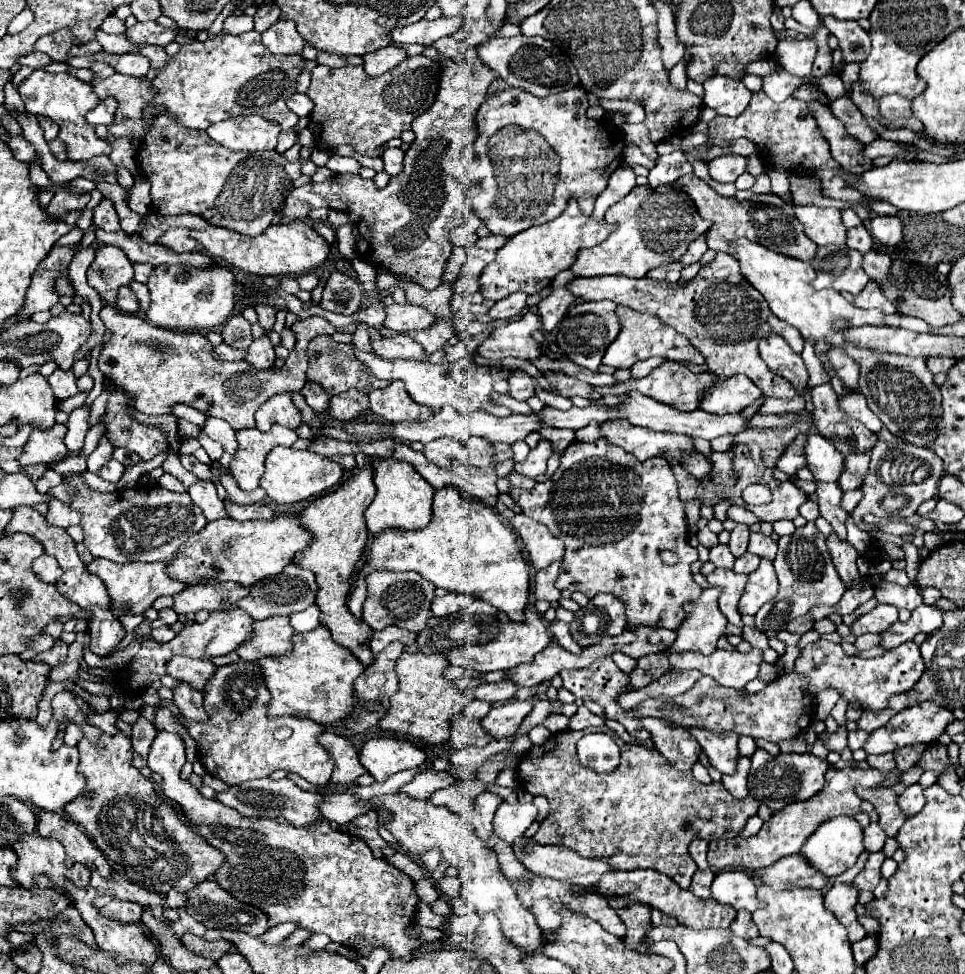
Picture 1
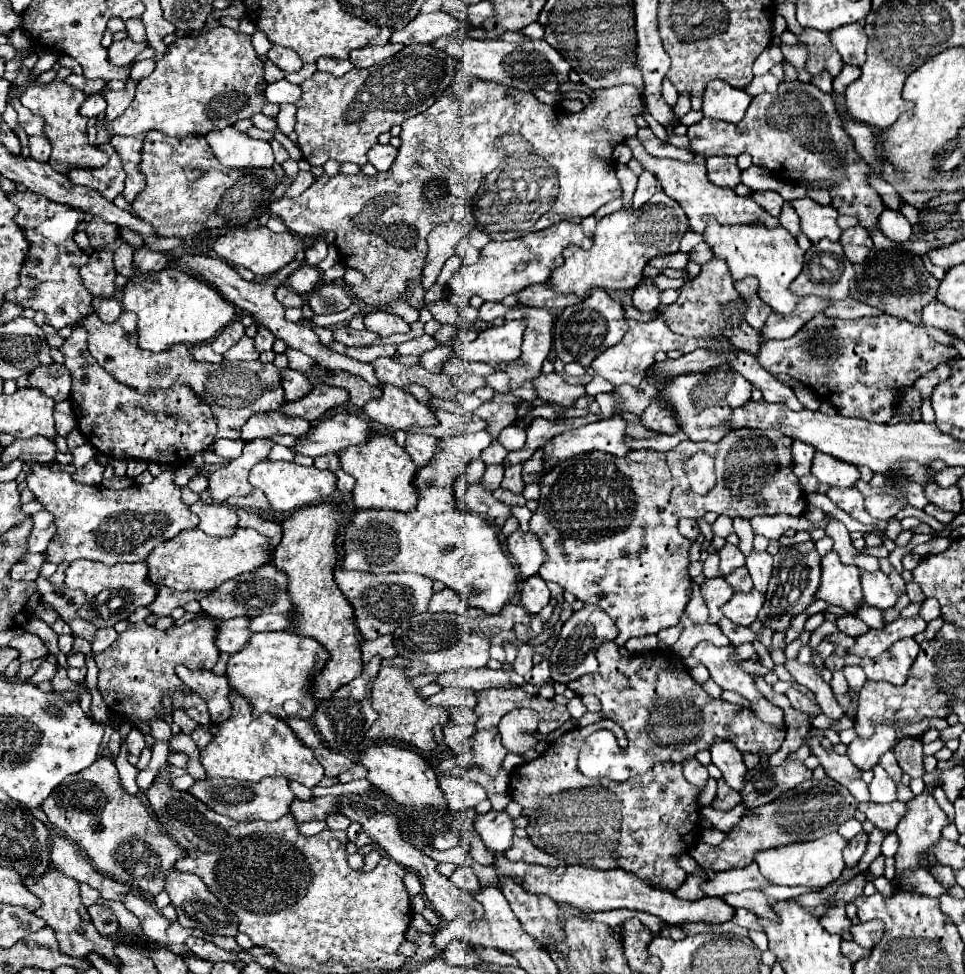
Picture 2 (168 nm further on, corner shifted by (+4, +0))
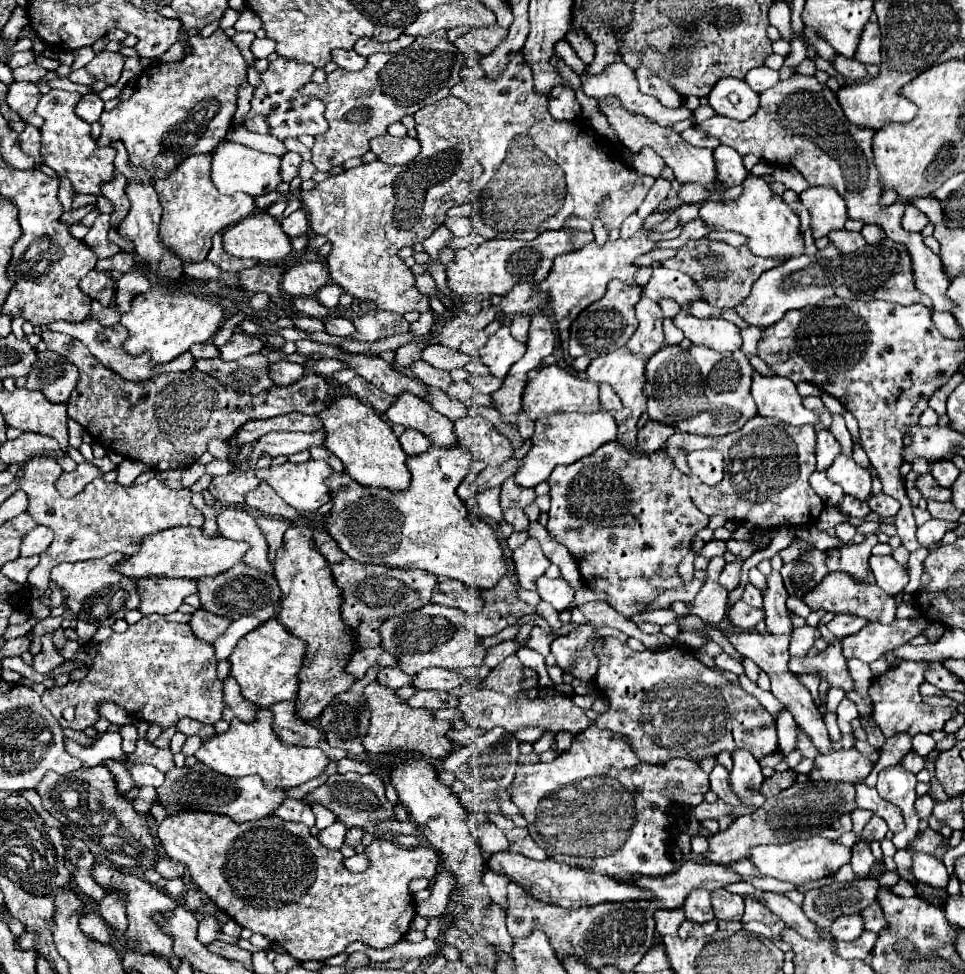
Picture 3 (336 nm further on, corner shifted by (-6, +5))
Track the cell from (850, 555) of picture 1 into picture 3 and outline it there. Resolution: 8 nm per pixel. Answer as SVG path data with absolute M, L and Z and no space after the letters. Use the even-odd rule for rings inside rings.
M830 572L826 574L826 578L804 596L804 602L812 608L824 608L828 612L836 612L836 614L856 614L862 616L870 622L880 622L880 624L892 624L892 620L896 618L896 600L892 596L888 596L884 590L876 588L876 584L868 584L868 582L860 582L854 576L848 576L848 572Z

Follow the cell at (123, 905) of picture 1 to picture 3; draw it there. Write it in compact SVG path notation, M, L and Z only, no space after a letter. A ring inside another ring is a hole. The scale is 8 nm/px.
M86 912L82 918L80 918L80 928L84 930L86 936L94 936L98 942L108 942L110 940L110 932L108 932L108 926L104 922L104 918L98 914L98 912Z

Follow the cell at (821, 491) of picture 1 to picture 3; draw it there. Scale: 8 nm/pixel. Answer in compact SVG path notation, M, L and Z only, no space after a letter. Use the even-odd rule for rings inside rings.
M866 534L864 540L858 542L858 544L840 544L838 546L840 570L856 576L858 580L866 580L868 574L870 574L868 558L870 558L870 550L872 550L874 544L878 544L876 534Z

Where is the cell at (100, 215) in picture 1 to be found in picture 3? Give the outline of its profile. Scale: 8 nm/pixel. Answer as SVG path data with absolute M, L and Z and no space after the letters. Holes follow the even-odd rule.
M100 214L84 238L84 242L96 252L98 258L110 258L120 252L120 248L114 242L110 242L108 230L110 230L110 214Z

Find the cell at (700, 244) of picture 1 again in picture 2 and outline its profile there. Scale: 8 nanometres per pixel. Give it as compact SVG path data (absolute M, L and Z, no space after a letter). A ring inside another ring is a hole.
M674 253L674 255L662 255L656 257L654 261L650 261L648 265L656 267L656 269L684 269L688 263L688 253Z

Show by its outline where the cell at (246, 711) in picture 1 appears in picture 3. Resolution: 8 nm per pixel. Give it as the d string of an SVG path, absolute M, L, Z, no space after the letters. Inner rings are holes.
M256 710L254 722L240 722L232 720L228 732L212 736L212 740L206 740L202 748L194 754L202 764L212 768L214 772L226 774L226 776L248 776L258 774L264 784L274 788L292 788L300 786L312 778L318 778L324 774L326 766L330 764L328 756L320 748L306 748L306 746L292 746L278 740L274 728L272 728L272 712L270 710Z

